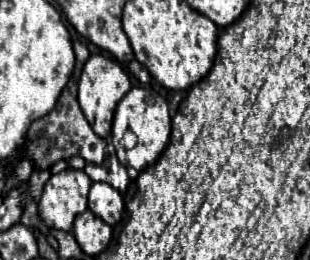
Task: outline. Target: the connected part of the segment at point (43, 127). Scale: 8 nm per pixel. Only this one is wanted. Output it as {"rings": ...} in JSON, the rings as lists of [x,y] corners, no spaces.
{"rings":[[[77,40],[73,44],[73,50],[77,56],[77,64],[75,64],[75,70],[71,74],[71,80],[67,82],[67,86],[63,88],[63,92],[57,100],[57,106],[47,116],[35,120],[29,126],[25,142],[19,148],[19,158],[31,160],[35,170],[49,170],[55,162],[69,160],[71,156],[81,156],[87,164],[95,164],[95,166],[103,166],[103,162],[107,158],[107,140],[93,132],[93,128],[85,120],[85,116],[79,108],[79,102],[77,102],[77,82],[81,76],[81,68],[83,68],[85,60],[89,58],[89,50],[87,50],[87,44],[81,40]]]}

